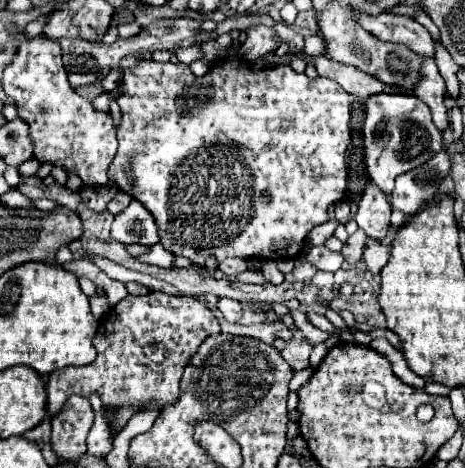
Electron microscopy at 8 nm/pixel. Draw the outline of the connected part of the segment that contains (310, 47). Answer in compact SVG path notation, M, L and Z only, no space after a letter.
M315 35L305 39L304 50L309 55L322 55L324 53L323 37L321 35Z

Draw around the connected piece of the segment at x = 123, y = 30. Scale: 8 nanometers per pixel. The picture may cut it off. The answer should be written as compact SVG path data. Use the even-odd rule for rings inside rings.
M130 21L130 23L120 23L118 25L118 33L120 33L120 39L128 39L128 37L134 37L142 31L142 27L136 23L136 21Z

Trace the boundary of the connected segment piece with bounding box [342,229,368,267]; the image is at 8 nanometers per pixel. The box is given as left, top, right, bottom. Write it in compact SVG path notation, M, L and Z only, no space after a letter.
M358 229L354 235L350 235L350 239L342 247L342 255L344 255L346 263L350 263L354 267L362 259L362 251L364 251L366 241L368 241L368 237L364 235L362 229Z

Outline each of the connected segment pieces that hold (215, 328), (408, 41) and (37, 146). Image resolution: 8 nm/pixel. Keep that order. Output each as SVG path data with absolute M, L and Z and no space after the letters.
M150 291L144 297L128 295L124 301L114 305L104 319L98 323L98 331L94 335L94 347L98 351L98 357L92 365L86 367L64 367L54 371L46 379L46 411L50 417L58 415L70 395L82 395L90 397L92 393L98 393L102 399L102 405L106 409L122 409L122 407L134 407L136 411L150 409L152 403L162 409L164 405L176 403L180 395L180 379L186 369L186 363L190 363L190 357L198 351L202 341L210 335L220 333L220 323L214 317L214 313L206 307L204 301L194 297L174 297L160 291Z
M382 13L378 17L362 15L362 19L358 19L358 23L380 41L404 43L414 53L434 59L434 41L432 41L430 33L410 17L394 15L394 13Z
M18 33L14 41L18 49L12 63L2 73L2 89L14 99L18 119L26 121L30 127L36 159L60 165L66 173L76 173L86 187L106 185L106 171L118 147L110 113L98 111L92 101L86 101L70 87L58 41L44 35L26 39L24 33Z

